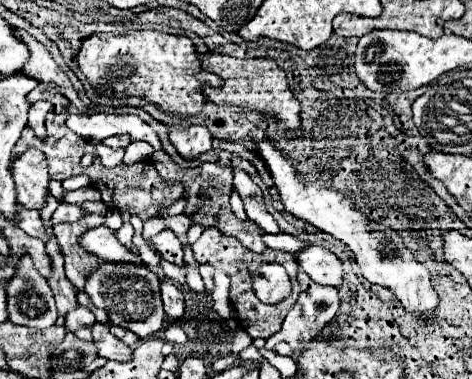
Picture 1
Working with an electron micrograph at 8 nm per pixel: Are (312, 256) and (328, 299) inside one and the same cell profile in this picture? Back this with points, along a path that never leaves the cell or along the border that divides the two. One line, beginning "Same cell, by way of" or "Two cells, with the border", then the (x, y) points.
Two cells, with the border (299, 265), (305, 270), (305, 273), (307, 273), (309, 277), (312, 277), (313, 281), (316, 281), (318, 284), (328, 286), (332, 285), (338, 287)

